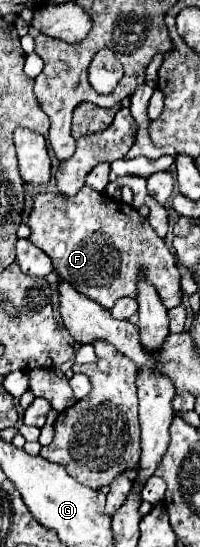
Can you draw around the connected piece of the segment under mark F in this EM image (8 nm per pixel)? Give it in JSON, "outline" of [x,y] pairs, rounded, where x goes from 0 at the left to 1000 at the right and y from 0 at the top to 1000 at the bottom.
{"outline":[[[440,338],[370,360],[190,353],[140,411],[160,419],[150,441],[260,473],[290,506],[520,565],[560,565],[590,543],[680,543],[700,488],[720,488],[740,514],[780,521],[830,565],[900,558],[900,495],[870,470],[820,437],[770,426],[740,400],[690,393],[660,375],[440,346]]]}

